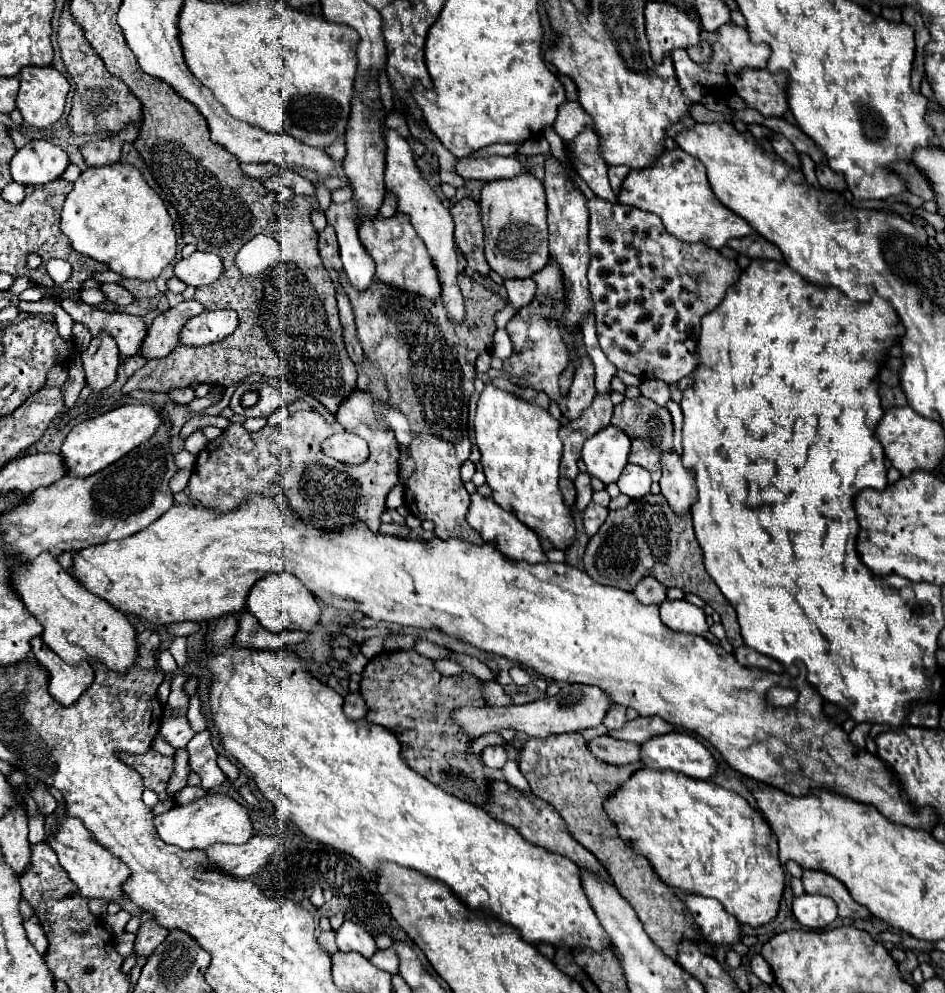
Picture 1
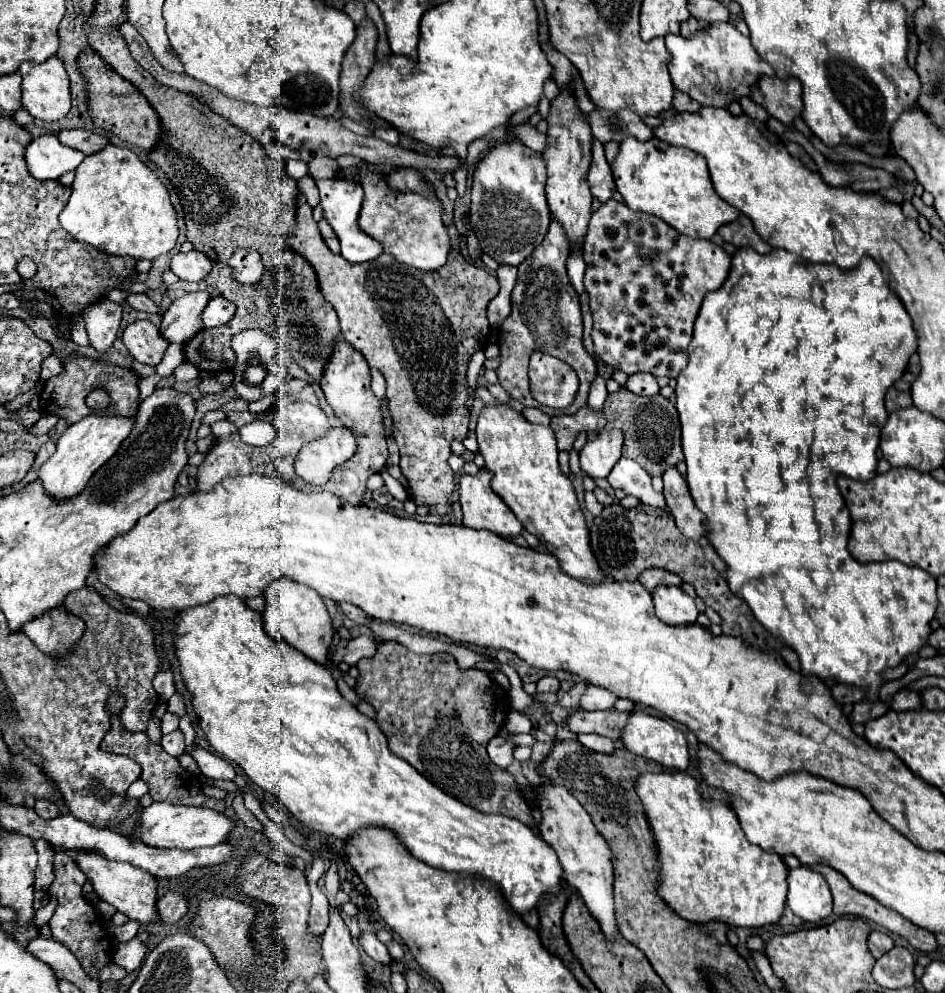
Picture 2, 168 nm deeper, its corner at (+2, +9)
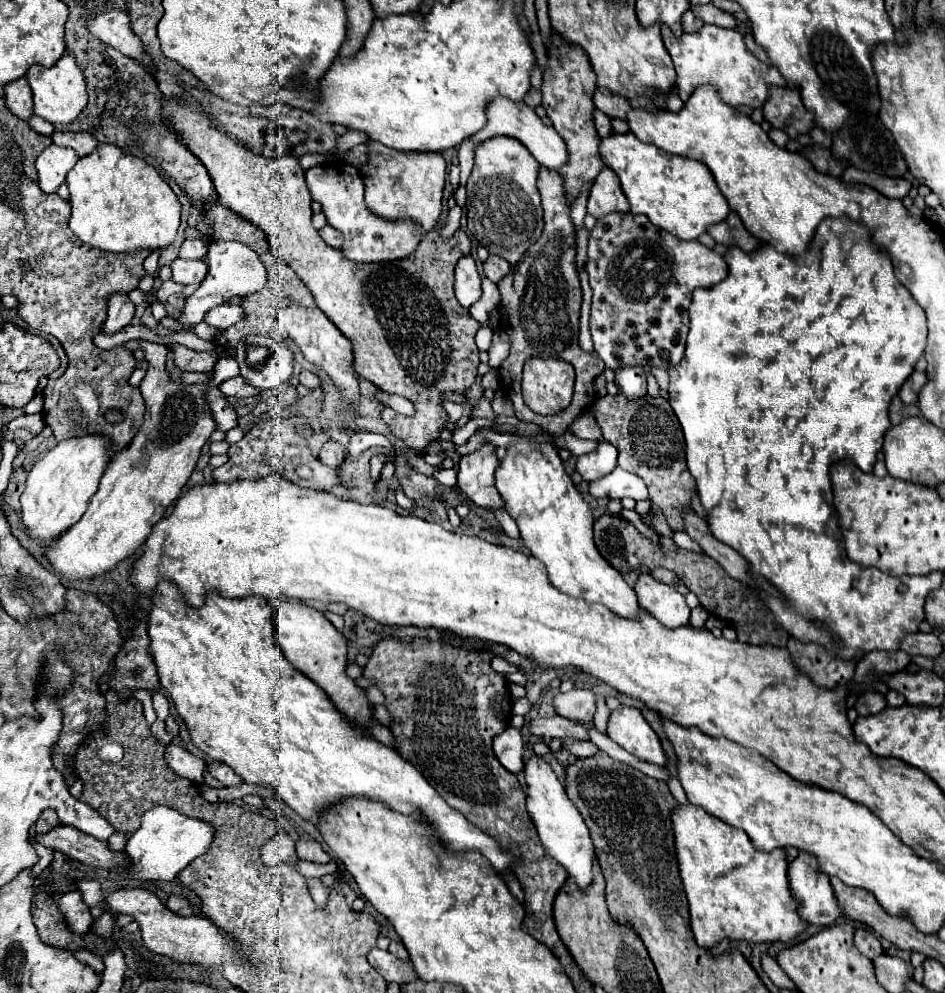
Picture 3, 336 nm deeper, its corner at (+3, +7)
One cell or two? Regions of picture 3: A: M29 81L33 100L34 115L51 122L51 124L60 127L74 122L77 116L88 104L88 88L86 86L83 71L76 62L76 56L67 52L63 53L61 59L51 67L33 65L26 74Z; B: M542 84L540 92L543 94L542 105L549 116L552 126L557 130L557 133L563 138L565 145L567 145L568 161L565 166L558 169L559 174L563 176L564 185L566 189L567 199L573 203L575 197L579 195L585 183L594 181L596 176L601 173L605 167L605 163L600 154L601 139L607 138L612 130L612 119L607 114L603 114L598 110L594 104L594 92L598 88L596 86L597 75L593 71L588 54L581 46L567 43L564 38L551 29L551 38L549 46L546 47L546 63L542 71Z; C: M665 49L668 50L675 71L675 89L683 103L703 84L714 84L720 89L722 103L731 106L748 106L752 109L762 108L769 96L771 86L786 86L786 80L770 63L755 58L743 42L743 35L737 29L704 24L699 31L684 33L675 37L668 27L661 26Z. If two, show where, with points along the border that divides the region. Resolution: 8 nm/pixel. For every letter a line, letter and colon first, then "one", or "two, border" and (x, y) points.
A: one
B: two, border (596, 108), (592, 113), (592, 123), (600, 139)
C: one

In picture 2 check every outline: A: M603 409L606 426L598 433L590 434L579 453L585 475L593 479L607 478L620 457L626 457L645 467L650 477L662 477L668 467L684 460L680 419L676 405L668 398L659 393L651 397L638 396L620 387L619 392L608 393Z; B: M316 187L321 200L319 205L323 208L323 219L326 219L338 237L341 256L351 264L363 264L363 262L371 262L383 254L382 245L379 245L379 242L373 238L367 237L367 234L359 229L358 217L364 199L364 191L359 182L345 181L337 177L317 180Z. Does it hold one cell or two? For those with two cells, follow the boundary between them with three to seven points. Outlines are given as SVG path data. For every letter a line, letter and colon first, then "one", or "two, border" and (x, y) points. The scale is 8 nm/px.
A: two, border (604, 427), (617, 428), (623, 434), (620, 450), (622, 456)
B: one

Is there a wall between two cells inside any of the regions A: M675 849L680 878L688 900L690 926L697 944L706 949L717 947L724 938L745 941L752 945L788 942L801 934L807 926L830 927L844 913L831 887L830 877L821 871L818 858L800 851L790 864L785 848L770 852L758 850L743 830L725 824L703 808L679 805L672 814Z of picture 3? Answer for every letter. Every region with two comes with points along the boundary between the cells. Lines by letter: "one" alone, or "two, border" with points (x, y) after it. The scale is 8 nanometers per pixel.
A: two, border (790, 864), (787, 868), (787, 878), (792, 895), (797, 902), (797, 912), (810, 922)

